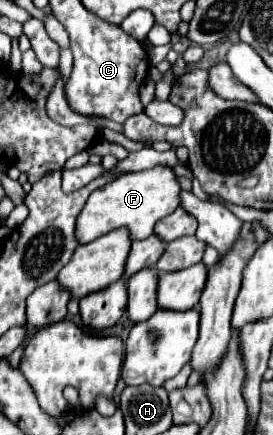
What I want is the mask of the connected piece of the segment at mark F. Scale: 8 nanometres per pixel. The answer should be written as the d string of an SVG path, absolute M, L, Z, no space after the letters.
M156 165L138 173L124 173L114 181L106 183L104 187L96 189L88 197L76 221L76 237L82 243L90 243L92 239L98 239L104 233L126 225L130 229L132 239L146 239L154 233L156 221L164 219L180 205L180 193L182 187L178 183L178 175L168 169L168 165Z

